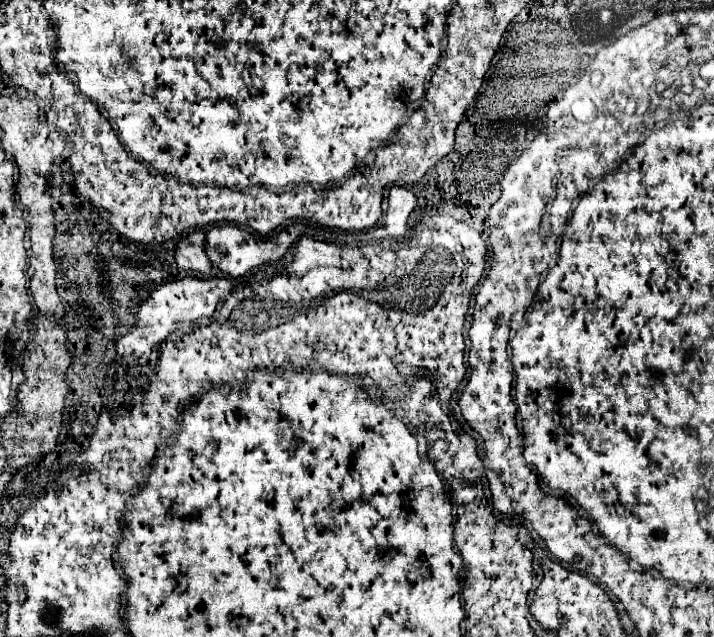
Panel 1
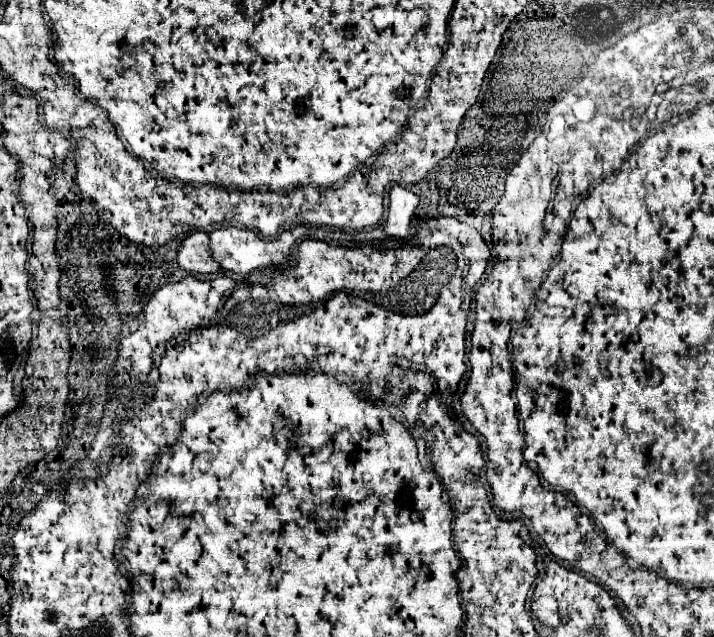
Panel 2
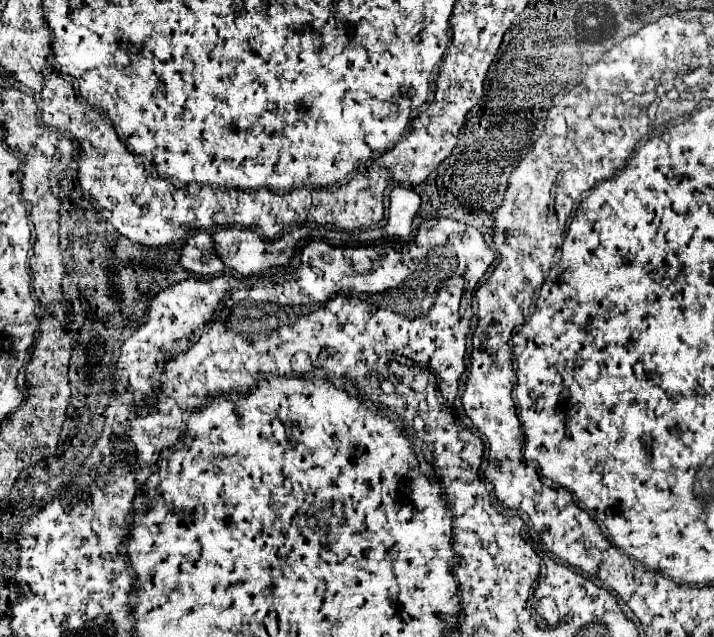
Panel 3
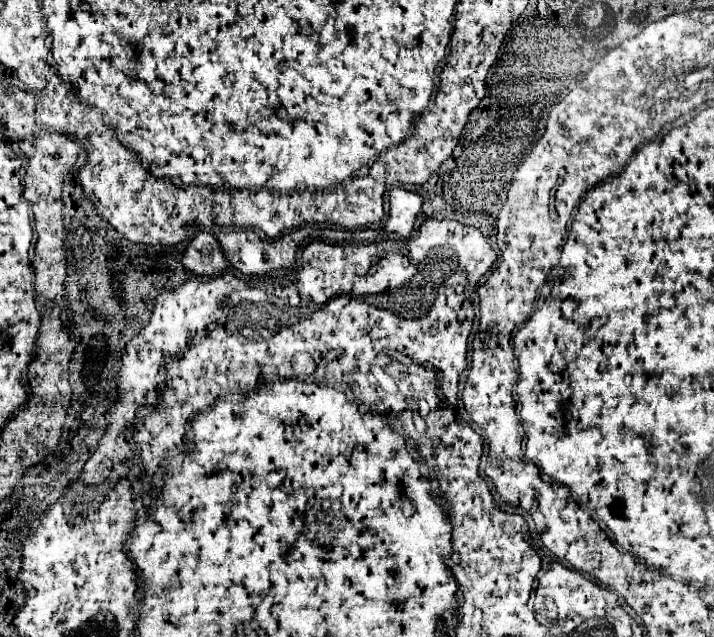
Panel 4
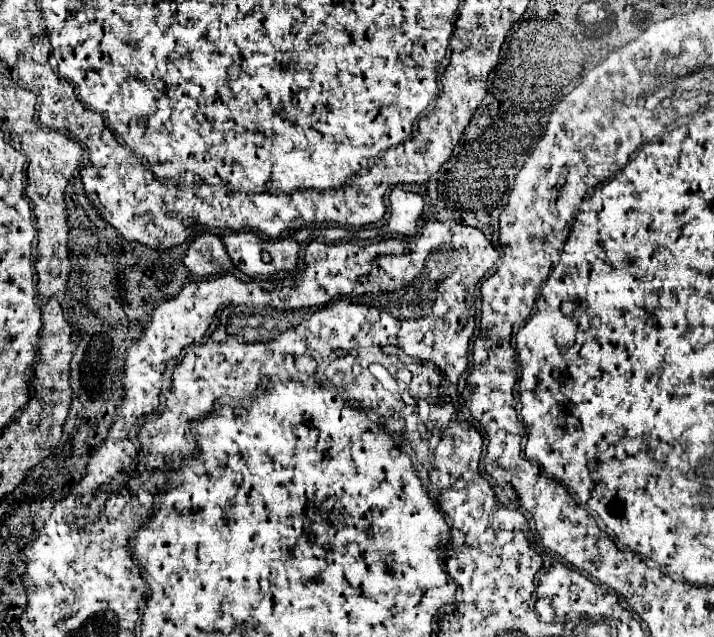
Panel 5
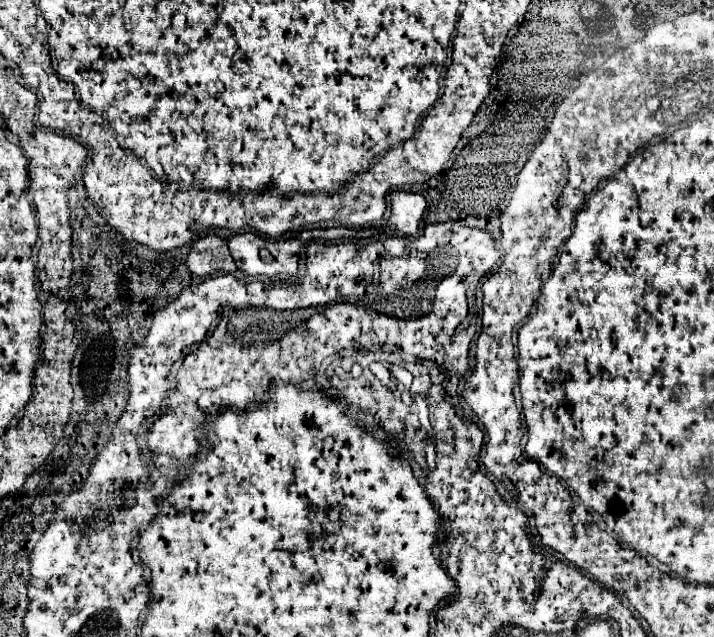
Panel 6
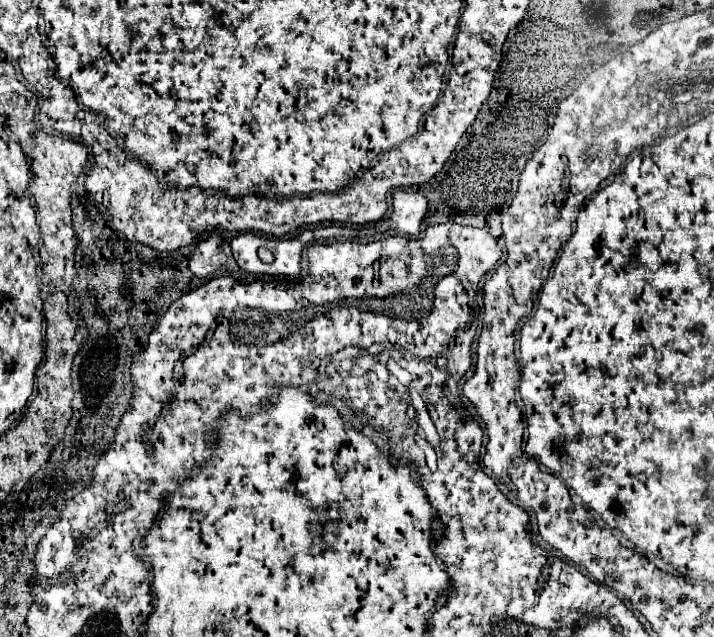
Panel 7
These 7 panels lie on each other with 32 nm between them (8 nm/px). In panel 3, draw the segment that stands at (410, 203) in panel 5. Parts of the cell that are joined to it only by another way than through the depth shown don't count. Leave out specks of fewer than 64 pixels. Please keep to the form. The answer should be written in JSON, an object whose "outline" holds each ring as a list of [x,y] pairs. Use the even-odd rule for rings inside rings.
{"outline":[[[402,186],[392,188],[390,192],[390,214],[388,222],[384,226],[388,236],[396,238],[408,238],[412,232],[412,222],[414,216],[420,210],[420,196],[412,190],[406,190]]]}

